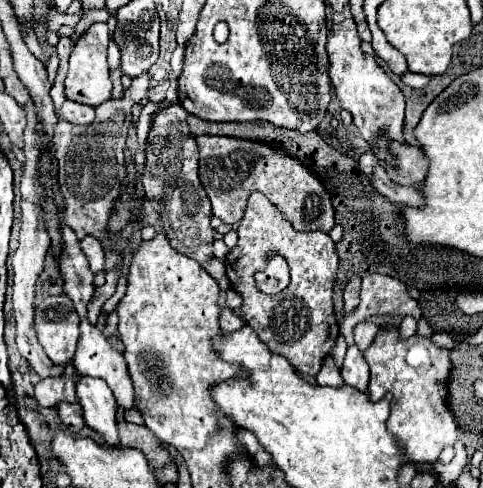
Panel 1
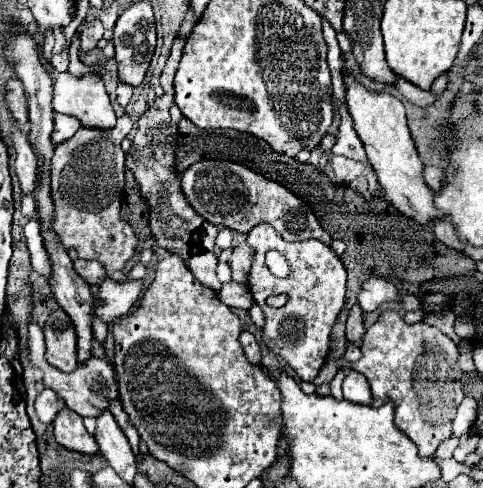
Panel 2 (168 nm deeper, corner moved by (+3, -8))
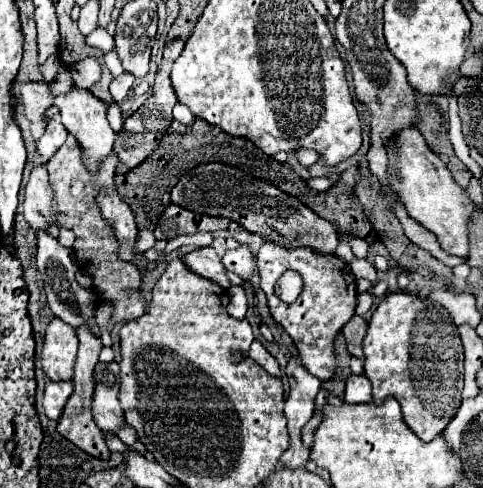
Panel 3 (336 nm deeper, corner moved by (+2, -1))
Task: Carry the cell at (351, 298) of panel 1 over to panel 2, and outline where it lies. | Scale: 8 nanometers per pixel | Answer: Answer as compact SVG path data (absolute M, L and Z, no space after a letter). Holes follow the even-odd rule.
M355 304L349 310L349 318L347 318L347 340L359 344L363 334L365 334L365 328L363 328L363 310Z

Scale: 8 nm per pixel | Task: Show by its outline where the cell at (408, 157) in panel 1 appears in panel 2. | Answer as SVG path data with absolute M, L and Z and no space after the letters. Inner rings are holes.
M425 166L425 182L431 190L439 192L441 188L441 182L443 182L443 170L441 168L435 168L435 166Z

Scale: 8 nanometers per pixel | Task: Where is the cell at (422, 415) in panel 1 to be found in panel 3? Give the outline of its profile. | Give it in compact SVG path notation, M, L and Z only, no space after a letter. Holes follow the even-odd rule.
M388 293L372 313L368 333L364 337L364 371L372 383L374 403L380 405L392 395L402 405L402 417L406 425L422 439L432 441L446 429L460 407L460 393L464 387L464 349L460 343L458 329L450 313L442 305L434 305L428 299L420 299L414 293Z

